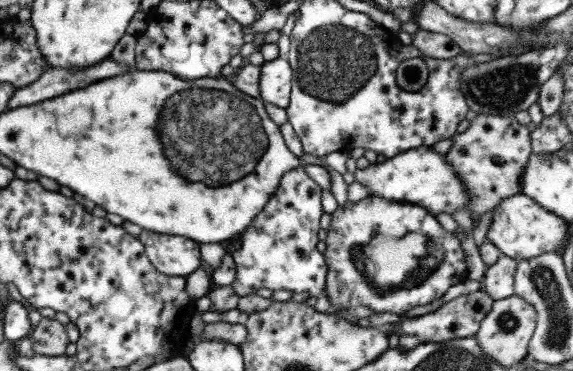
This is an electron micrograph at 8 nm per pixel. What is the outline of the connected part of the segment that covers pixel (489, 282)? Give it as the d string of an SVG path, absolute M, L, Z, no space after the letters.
M500 254L495 264L488 265L483 275L483 292L498 301L513 295L513 275L517 262Z

